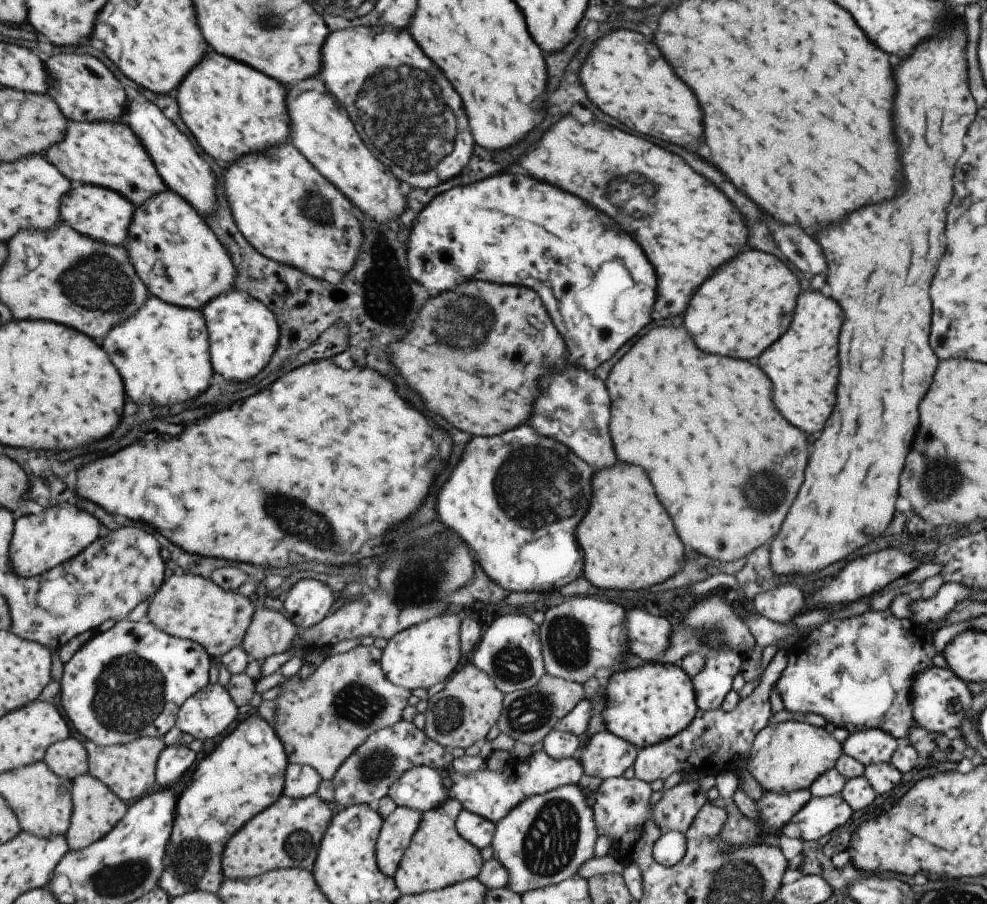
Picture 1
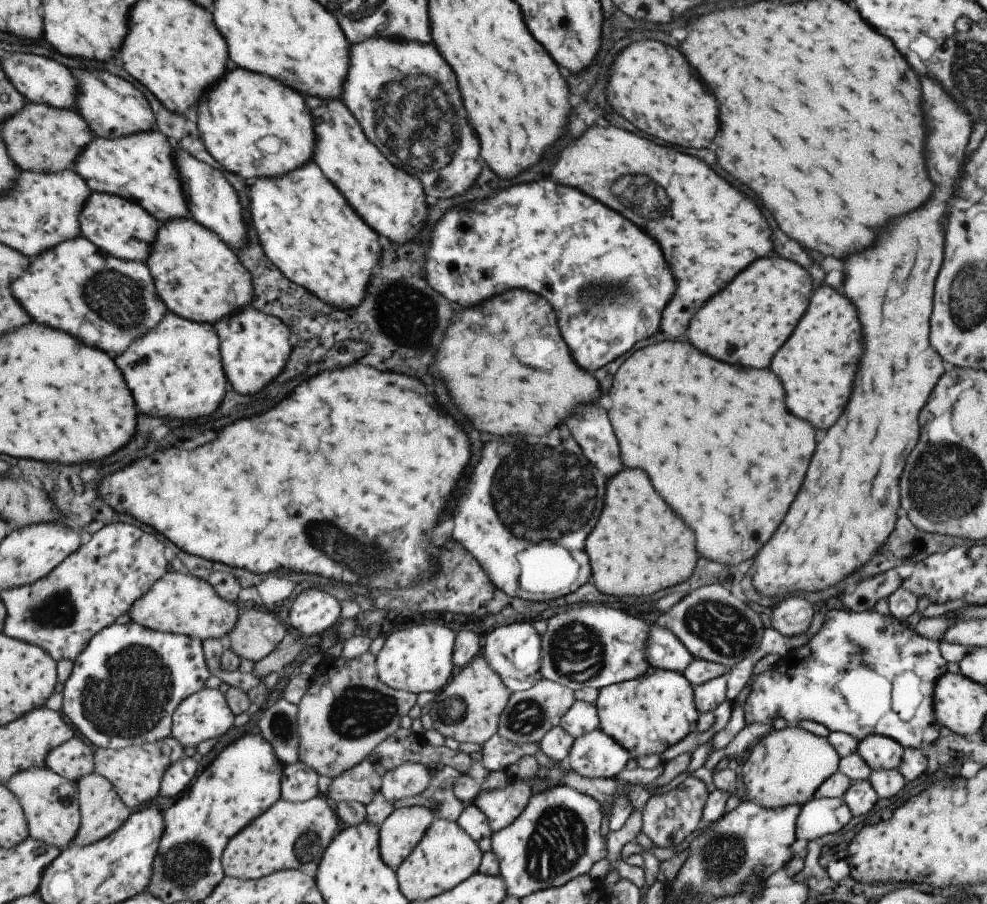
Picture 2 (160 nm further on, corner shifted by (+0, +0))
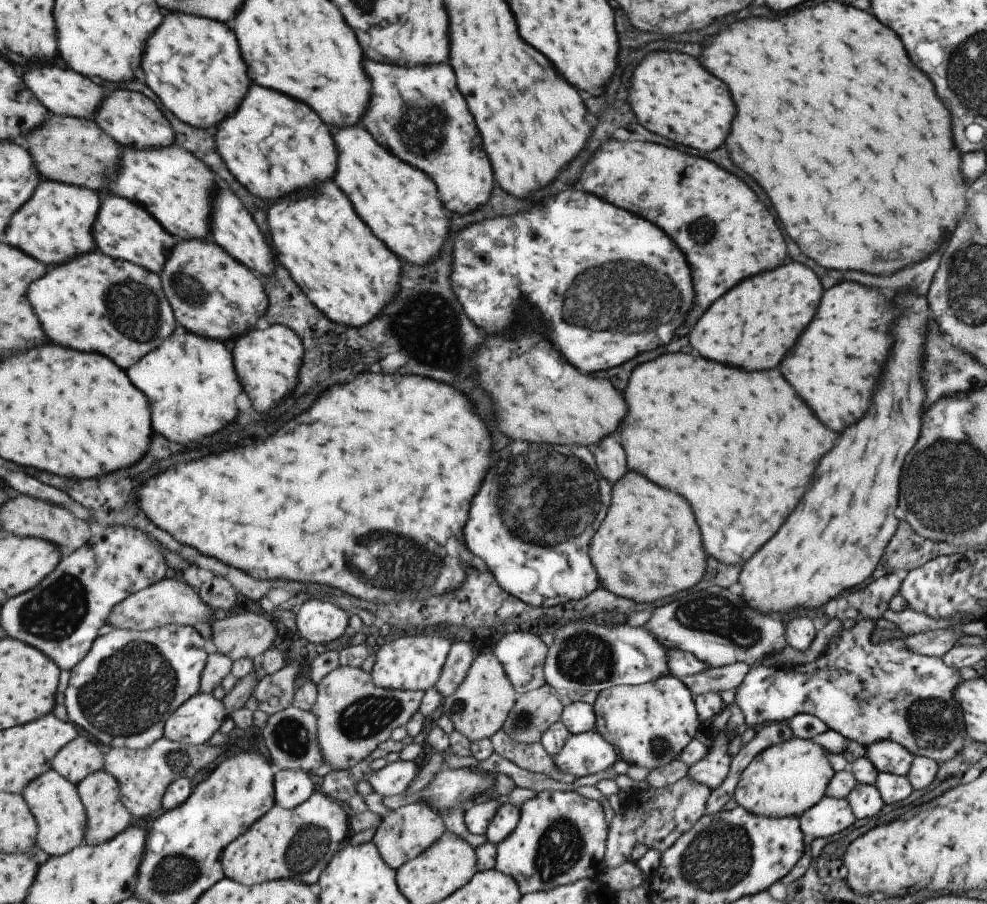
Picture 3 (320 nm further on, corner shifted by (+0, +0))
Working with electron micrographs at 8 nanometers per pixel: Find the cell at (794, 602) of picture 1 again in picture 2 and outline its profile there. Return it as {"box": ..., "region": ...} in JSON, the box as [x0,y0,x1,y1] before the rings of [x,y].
{"box":[771,596,813,636],"region":[[[787,596],[771,609],[771,628],[783,636],[799,636],[808,632],[813,615],[813,607],[802,596]]]}

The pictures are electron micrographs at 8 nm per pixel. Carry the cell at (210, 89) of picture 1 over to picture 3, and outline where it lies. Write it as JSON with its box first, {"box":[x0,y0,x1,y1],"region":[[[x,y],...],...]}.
{"box":[213,84,339,202],"region":[[[253,84],[239,112],[213,131],[230,171],[259,198],[275,202],[285,198],[285,194],[323,184],[337,174],[339,152],[329,126],[313,108],[277,90]]]}

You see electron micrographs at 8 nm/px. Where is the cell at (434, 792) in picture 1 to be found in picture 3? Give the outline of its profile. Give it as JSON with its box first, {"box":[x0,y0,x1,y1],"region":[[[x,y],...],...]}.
{"box":[370,761,417,798],"region":[[[395,761],[394,764],[386,765],[380,772],[377,772],[372,777],[370,785],[374,792],[382,798],[404,795],[417,774],[417,766],[412,761]]]}

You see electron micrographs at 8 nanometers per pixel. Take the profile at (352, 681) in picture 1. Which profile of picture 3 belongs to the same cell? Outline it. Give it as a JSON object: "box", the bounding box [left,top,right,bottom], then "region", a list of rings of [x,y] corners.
{"box":[312,666,426,770],"region":[[[339,666],[325,675],[318,684],[318,699],[312,712],[318,721],[318,732],[321,747],[324,751],[326,764],[333,770],[349,770],[358,763],[369,759],[381,744],[389,741],[395,728],[405,726],[424,702],[426,691],[397,691],[378,687],[372,679],[372,674],[363,672],[360,668]]]}

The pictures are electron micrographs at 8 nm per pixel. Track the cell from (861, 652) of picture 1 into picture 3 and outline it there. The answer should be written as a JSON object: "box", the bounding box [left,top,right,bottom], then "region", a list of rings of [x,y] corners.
{"box":[733,621,967,764],"region":[[[856,621],[851,629],[833,635],[825,651],[808,664],[750,667],[741,684],[733,691],[733,704],[743,713],[744,723],[753,727],[755,724],[787,722],[796,714],[809,713],[844,739],[864,747],[877,741],[895,741],[912,756],[925,757],[937,764],[953,758],[963,748],[967,737],[962,710],[953,700],[953,688],[962,680],[958,670],[945,666],[940,657],[911,652],[902,646],[901,639],[872,644],[869,636],[873,628],[874,621]]]}

